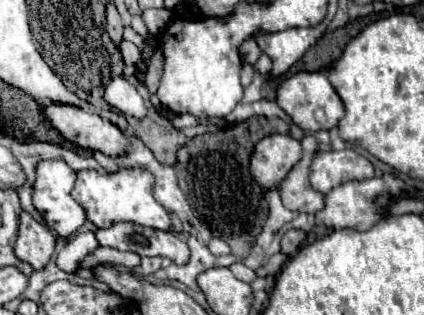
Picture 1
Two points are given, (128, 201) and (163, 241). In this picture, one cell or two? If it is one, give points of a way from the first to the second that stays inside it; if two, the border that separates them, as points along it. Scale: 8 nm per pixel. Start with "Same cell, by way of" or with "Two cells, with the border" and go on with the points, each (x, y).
Two cells, with the border (98, 230), (107, 230), (109, 227), (115, 226), (115, 223), (131, 222), (143, 227), (150, 227), (151, 229), (156, 229), (157, 231), (171, 231)

